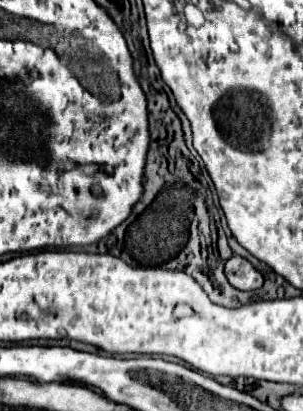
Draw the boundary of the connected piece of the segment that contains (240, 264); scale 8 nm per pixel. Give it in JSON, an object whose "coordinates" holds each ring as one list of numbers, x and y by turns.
{"coordinates":[[233,255,227,263,225,263,225,275,229,279,229,283,235,289,241,291,251,291,251,289,261,289,263,285,263,275,243,257]]}

